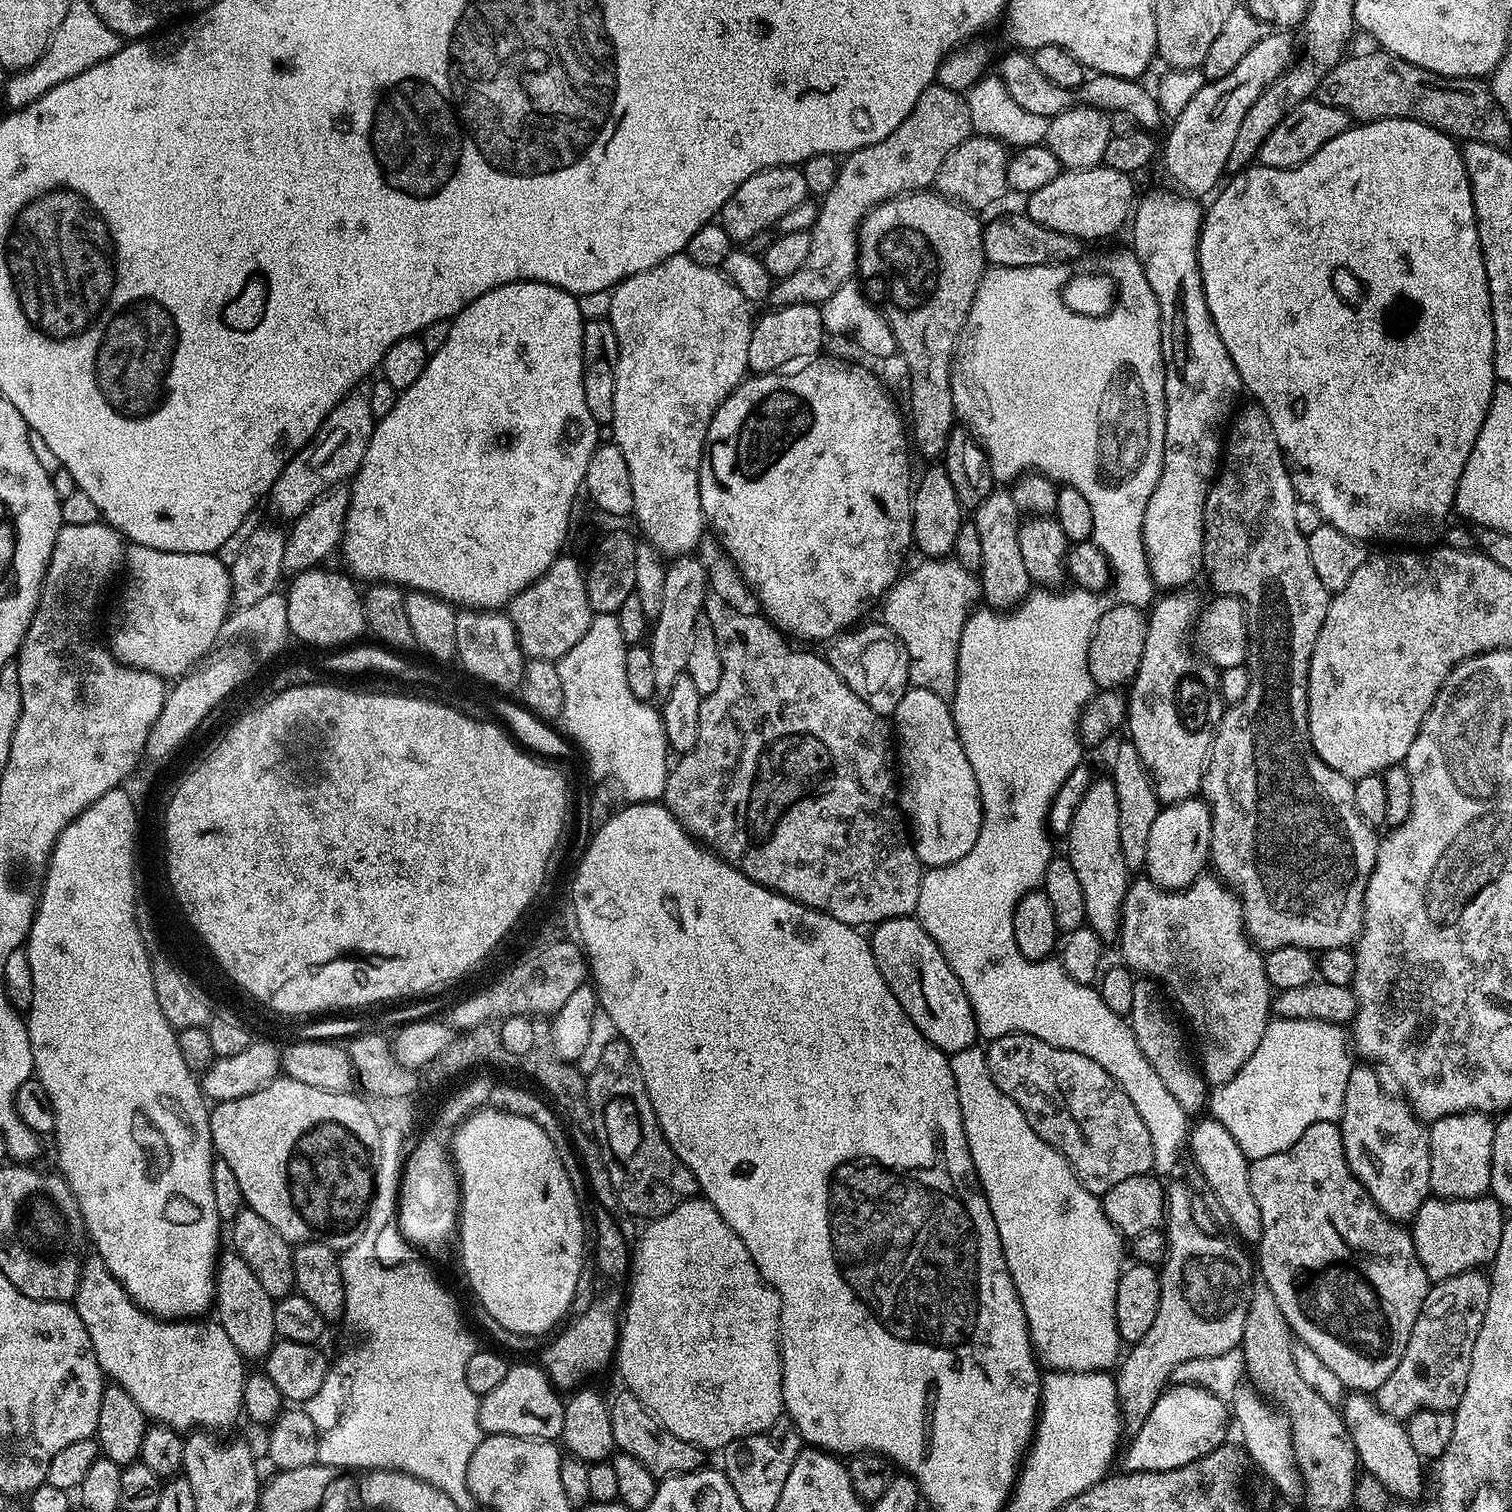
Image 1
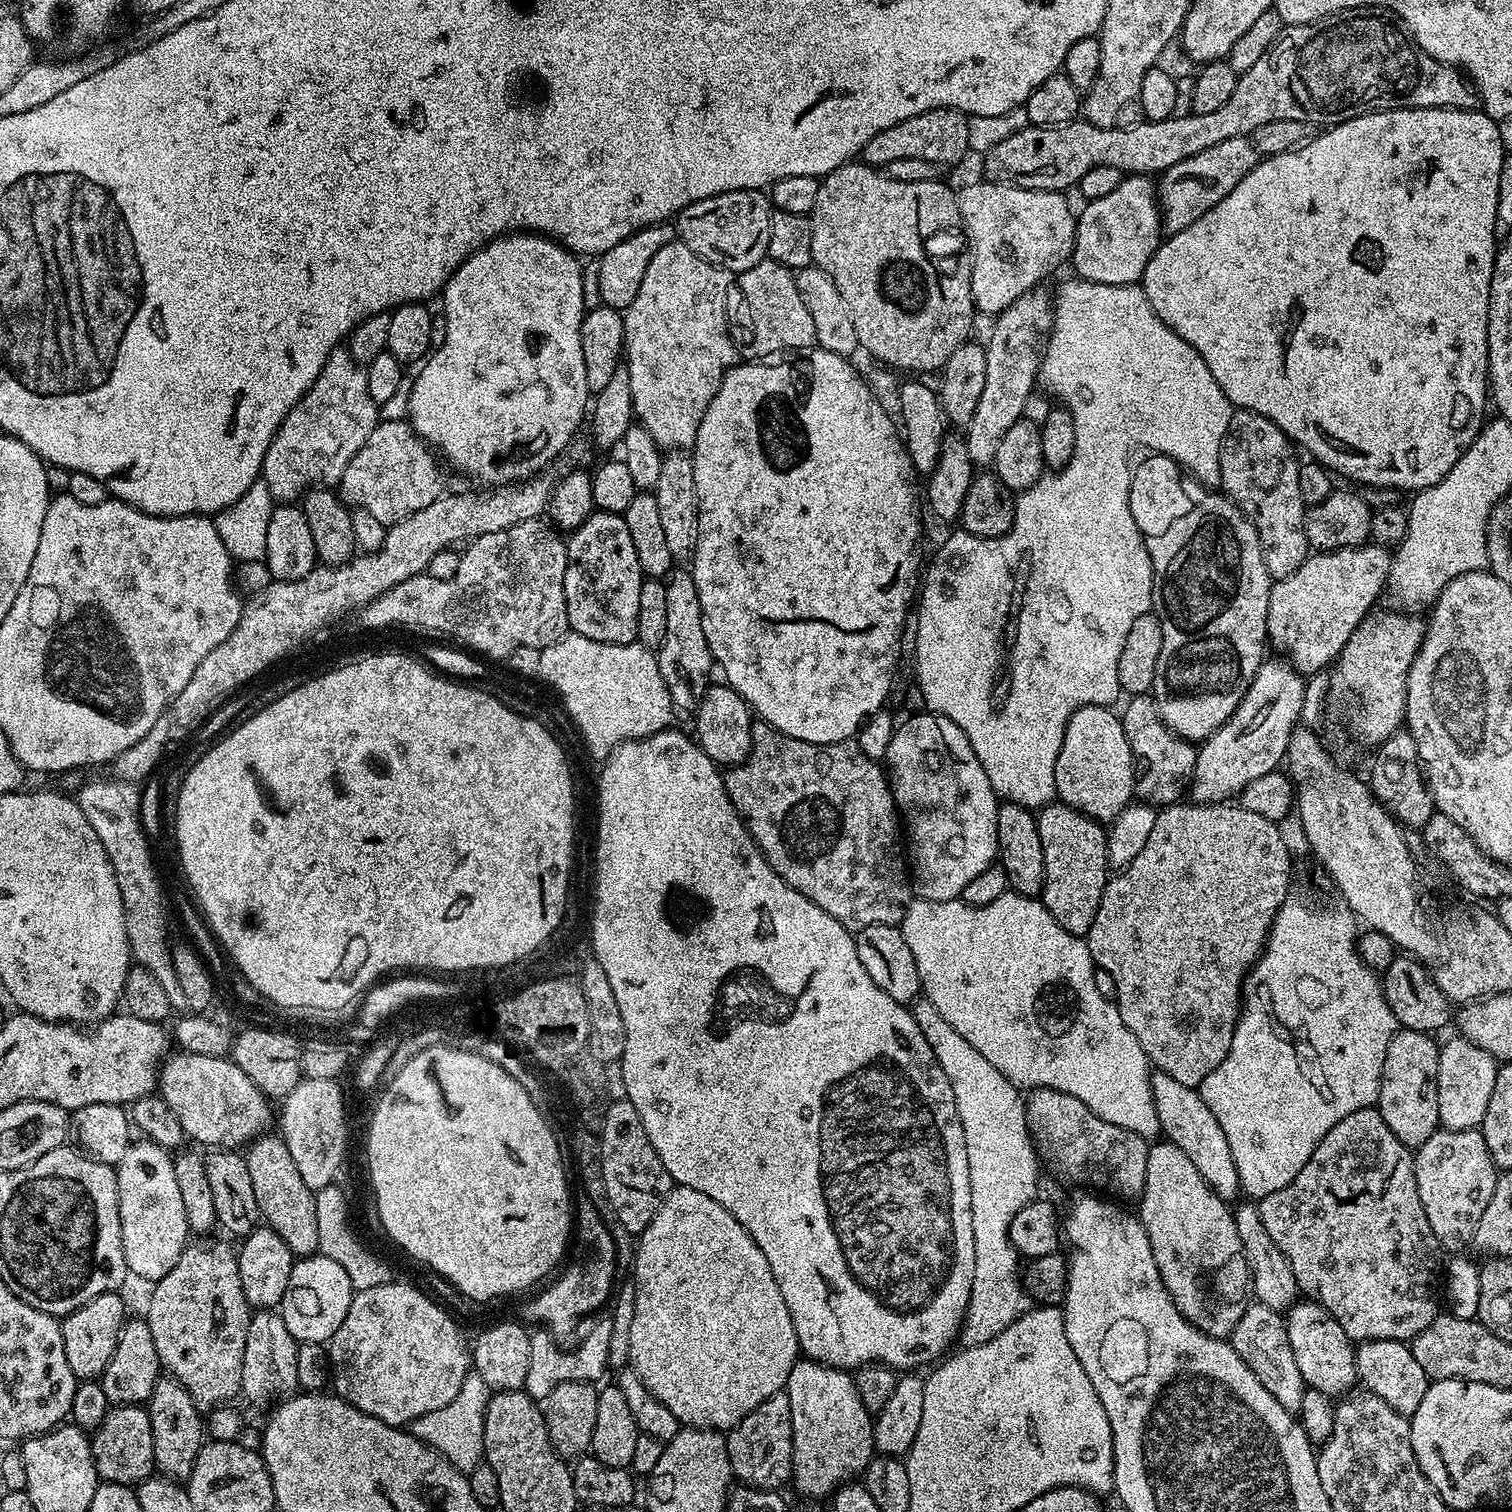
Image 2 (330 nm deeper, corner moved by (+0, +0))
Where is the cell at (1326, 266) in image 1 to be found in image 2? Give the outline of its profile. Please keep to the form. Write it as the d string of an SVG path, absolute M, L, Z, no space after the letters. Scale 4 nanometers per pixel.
M1389 108L1386 112L1368 112L1364 116L1343 120L1342 123L1333 124L1327 130L1321 131L1310 142L1310 146L1302 146L1302 150L1294 150L1277 156L1264 156L1254 166L1254 170L1250 170L1250 174L1246 174L1246 178L1242 178L1242 182L1238 182L1238 186L1234 186L1234 190L1230 190L1230 194L1226 194L1226 198L1218 202L1218 206L1206 210L1206 214L1202 214L1198 222L1186 226L1186 230L1171 233L1156 249L1146 266L1142 281L1144 293L1150 306L1154 306L1154 314L1158 314L1158 318L1162 318L1162 322L1166 322L1166 326L1170 326L1174 334L1178 334L1178 338L1182 338L1187 344L1194 346L1194 350L1198 350L1202 362L1210 366L1210 374L1214 374L1214 382L1222 386L1222 394L1226 394L1226 398L1233 406L1245 412L1262 414L1262 418L1274 422L1274 426L1282 429L1297 449L1305 448L1312 455L1309 457L1315 463L1328 469L1337 477L1345 476L1348 480L1357 480L1360 484L1373 484L1376 488L1409 488L1409 493L1412 494L1419 492L1421 488L1433 488L1435 484L1442 482L1442 478L1446 478L1446 474L1450 474L1450 470L1454 470L1458 458L1462 458L1462 454L1473 444L1486 423L1484 403L1487 405L1490 400L1488 307L1492 297L1492 271L1496 265L1498 251L1496 234L1498 178L1502 174L1502 162L1505 155L1506 149L1500 137L1499 123L1490 119L1487 112L1483 110Z

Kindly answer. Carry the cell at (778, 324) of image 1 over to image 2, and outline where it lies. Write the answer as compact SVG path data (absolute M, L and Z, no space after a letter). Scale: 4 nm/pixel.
M767 258L758 261L750 270L739 273L738 288L744 295L744 304L748 307L748 316L752 319L752 352L756 358L772 358L775 352L792 352L795 348L808 350L816 344L814 318L810 318L810 310L802 298L796 285L793 269L782 266L778 262Z

